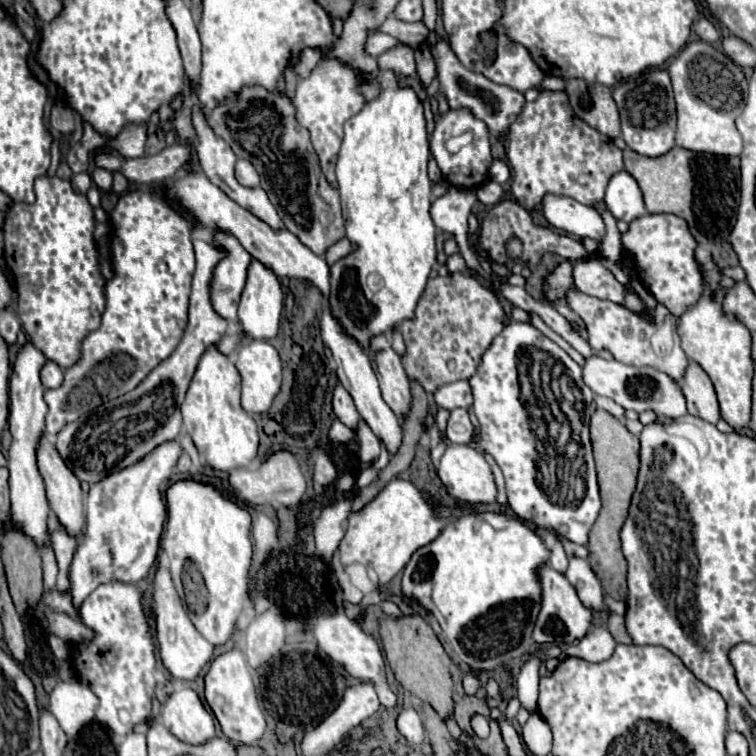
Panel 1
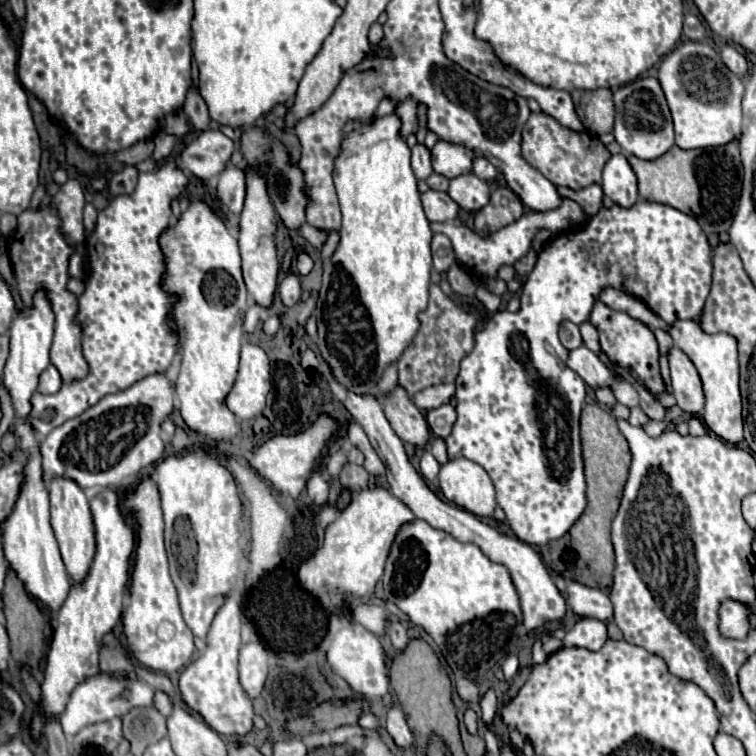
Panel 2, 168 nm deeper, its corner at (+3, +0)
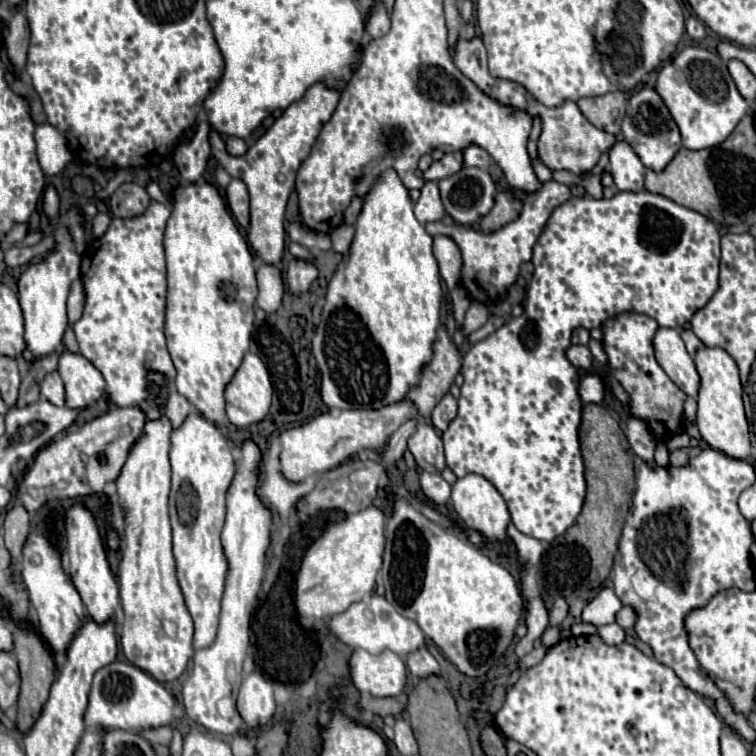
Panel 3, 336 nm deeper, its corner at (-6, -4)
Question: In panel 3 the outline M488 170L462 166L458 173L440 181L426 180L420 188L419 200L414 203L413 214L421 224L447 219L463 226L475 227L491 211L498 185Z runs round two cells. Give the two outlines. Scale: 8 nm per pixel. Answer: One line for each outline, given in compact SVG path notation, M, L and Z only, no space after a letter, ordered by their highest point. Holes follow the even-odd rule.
M462 166L458 173L438 181L447 219L475 227L491 211L498 185L488 170Z
M426 180L420 188L419 200L414 203L413 214L421 224L445 219L446 212L439 194L438 181Z

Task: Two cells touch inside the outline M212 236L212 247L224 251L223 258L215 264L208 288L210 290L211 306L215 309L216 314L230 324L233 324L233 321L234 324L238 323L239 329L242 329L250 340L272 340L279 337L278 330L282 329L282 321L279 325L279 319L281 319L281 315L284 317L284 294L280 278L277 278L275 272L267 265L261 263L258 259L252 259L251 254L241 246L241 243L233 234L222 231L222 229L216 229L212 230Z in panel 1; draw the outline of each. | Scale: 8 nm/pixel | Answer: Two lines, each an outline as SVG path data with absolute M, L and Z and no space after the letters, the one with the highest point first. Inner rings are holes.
M212 230L212 236L212 247L224 251L224 256L212 271L208 288L211 306L225 321L237 324L238 306L246 285L251 254L228 231Z
M252 259L247 268L247 280L240 297L238 306L238 327L250 340L272 340L279 337L278 330L282 329L281 315L284 317L284 294L280 278L267 265Z

